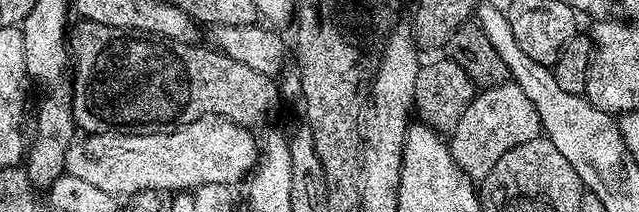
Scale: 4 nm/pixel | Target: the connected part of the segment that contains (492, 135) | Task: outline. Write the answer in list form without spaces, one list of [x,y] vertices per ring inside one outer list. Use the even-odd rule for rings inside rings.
[[[510,81],[478,90],[447,142],[459,169],[463,169],[469,179],[480,181],[491,173],[491,169],[495,169],[495,161],[499,161],[507,149],[515,149],[515,145],[523,145],[541,134],[541,122],[539,113],[535,113],[535,105],[527,101],[527,93],[523,93],[517,83]]]

